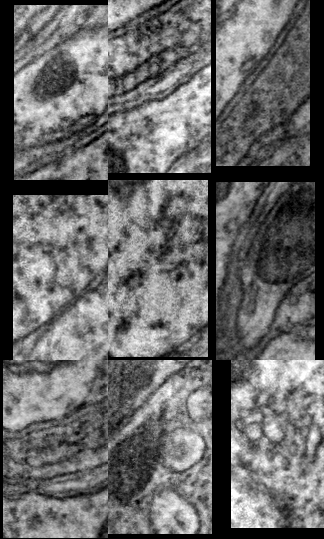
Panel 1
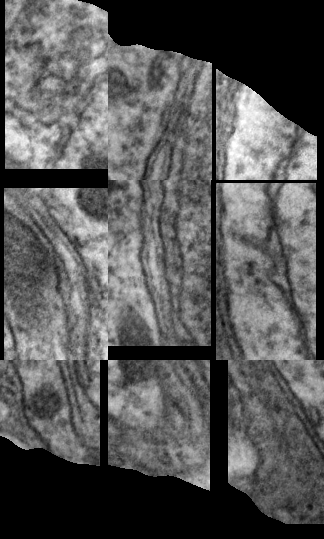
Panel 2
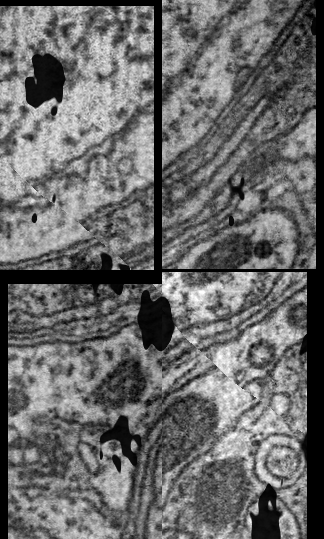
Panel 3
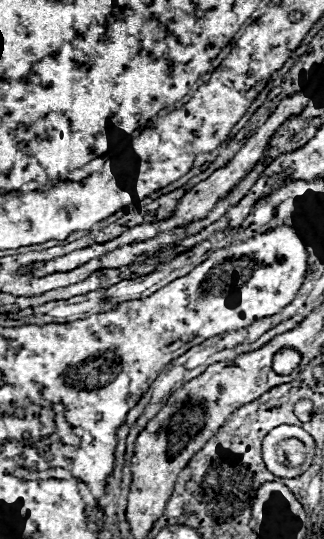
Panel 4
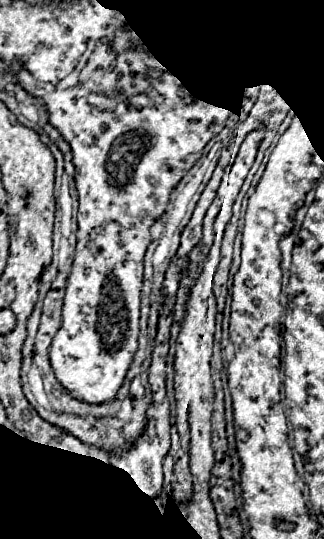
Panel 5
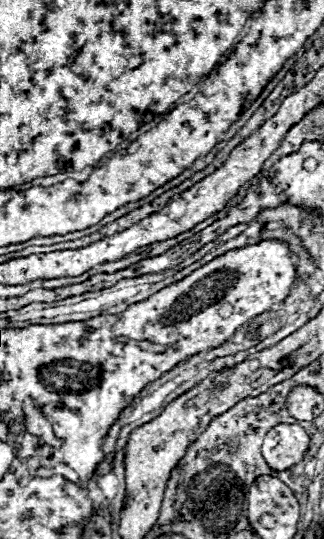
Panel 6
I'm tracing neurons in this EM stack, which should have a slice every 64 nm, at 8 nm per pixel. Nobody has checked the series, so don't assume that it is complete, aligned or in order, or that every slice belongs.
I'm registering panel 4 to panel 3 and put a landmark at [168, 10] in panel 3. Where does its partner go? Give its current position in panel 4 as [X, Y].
[185, 19]

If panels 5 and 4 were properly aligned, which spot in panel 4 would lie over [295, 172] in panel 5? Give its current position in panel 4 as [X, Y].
[17, 214]

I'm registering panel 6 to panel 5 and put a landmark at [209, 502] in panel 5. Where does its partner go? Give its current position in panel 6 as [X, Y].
[317, 75]

